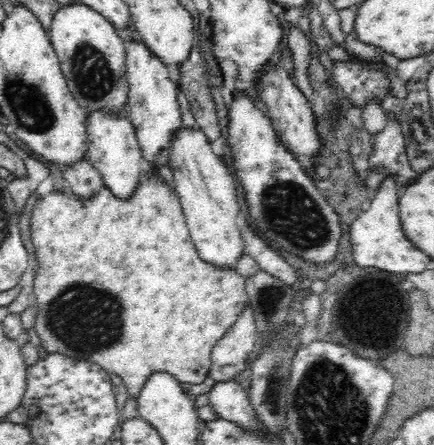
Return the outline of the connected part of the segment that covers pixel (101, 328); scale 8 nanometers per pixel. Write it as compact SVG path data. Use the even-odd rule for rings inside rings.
M154 164L148 172L144 172L134 190L127 197L116 195L106 184L100 185L91 195L80 195L72 190L67 192L64 189L54 189L46 196L37 198L31 219L28 220L29 228L32 229L32 241L34 241L37 258L40 262L40 269L34 282L34 291L38 295L35 303L38 308L35 327L44 348L48 351L52 349L68 350L68 353L100 363L108 373L120 375L128 392L134 397L140 393L146 382L145 378L153 370L170 371L180 379L180 382L201 383L209 374L211 356L216 344L228 335L228 332L238 323L242 309L250 299L245 274L240 273L235 266L220 266L220 264L208 262L200 256L200 252L188 232L188 223L180 199L174 193L175 189L167 184L166 178L158 172L159 168L162 168L162 164Z

